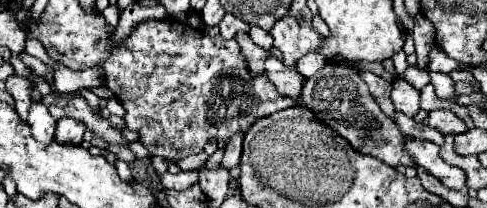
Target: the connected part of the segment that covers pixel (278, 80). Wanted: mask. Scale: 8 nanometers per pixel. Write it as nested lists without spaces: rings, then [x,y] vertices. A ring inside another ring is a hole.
[[[275,56],[267,58],[267,62],[265,62],[265,76],[275,84],[279,94],[291,96],[291,98],[297,98],[301,94],[301,88],[303,88],[303,82],[305,82],[303,76],[297,76],[295,70],[287,68]]]

